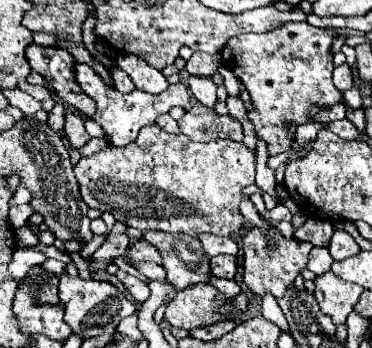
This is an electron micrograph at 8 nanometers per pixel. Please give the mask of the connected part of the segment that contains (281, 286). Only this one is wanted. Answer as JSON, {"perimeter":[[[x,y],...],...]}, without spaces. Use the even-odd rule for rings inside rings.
{"perimeter":[[[251,228],[245,230],[243,234],[243,254],[245,254],[245,284],[251,292],[255,292],[257,296],[263,296],[265,292],[273,294],[275,298],[281,298],[283,292],[287,290],[287,286],[295,280],[295,276],[305,270],[307,266],[307,258],[309,252],[313,248],[311,242],[299,242],[295,238],[285,238],[279,230],[275,232],[267,232],[263,228]],[[267,242],[275,242],[275,250],[267,250]]]}

